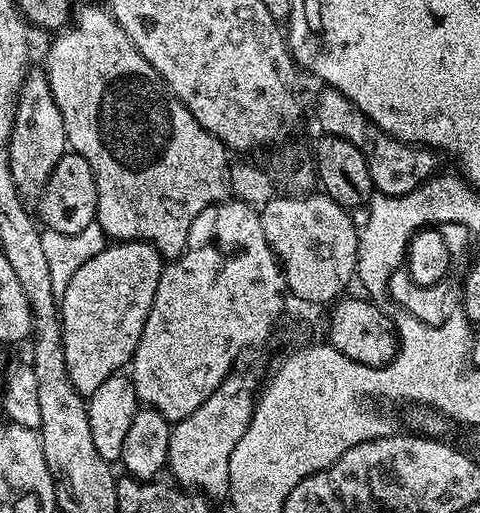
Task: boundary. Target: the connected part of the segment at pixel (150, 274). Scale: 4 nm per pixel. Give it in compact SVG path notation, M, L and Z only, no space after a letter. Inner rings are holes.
M130 239L105 246L98 257L90 257L90 261L70 277L70 285L66 285L66 293L59 296L58 306L66 373L78 394L92 395L106 377L123 372L131 364L163 271L160 250L153 243Z

